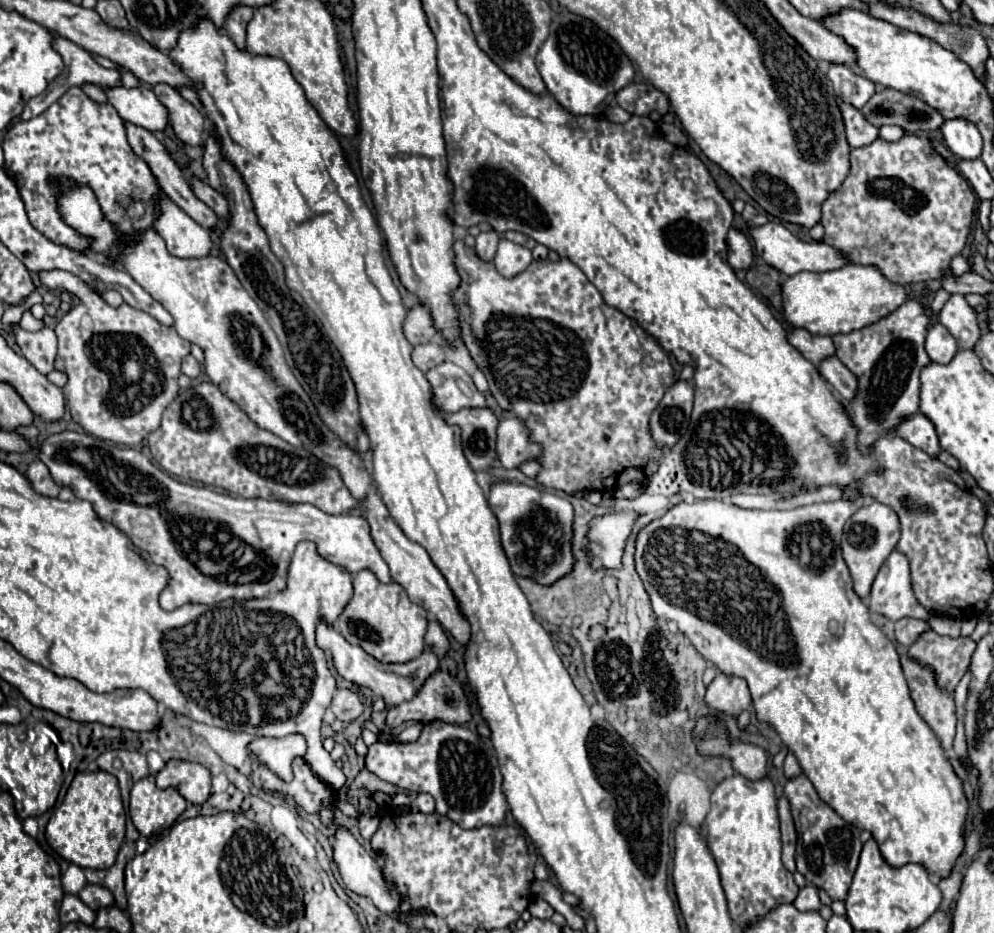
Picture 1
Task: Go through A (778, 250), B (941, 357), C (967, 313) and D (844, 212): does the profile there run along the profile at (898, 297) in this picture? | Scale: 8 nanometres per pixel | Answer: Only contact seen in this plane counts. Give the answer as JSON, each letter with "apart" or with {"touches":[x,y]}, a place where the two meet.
{"A":{"touches":[817,271]},"B":"apart","C":"apart","D":{"touches":[880,272]}}

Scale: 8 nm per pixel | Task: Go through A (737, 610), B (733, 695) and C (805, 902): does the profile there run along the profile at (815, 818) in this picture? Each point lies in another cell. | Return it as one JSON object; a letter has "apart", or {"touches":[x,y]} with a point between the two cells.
{"A":{"touches":[827,803]},"B":"apart","C":{"touches":[814,885]}}

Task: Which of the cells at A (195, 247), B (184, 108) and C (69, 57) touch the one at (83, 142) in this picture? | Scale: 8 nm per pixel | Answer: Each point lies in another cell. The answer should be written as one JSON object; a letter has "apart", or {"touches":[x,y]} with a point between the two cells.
{"A":{"touches":[158,209]},"B":"apart","C":{"touches":[52,103]}}

